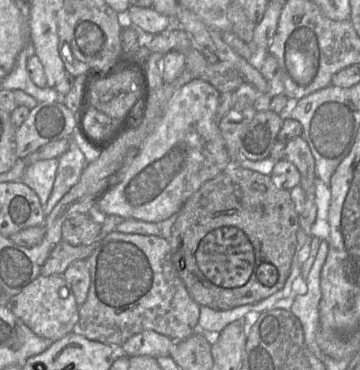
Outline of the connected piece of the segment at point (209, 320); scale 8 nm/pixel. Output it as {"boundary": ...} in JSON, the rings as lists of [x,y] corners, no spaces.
{"boundary":[[[295,251],[290,274],[282,289],[256,304],[243,305],[227,311],[215,311],[206,306],[200,306],[198,329],[200,331],[213,331],[221,333],[230,323],[242,320],[250,313],[262,313],[272,310],[273,305],[278,300],[289,297],[294,280],[300,276],[302,272],[302,266],[299,264],[297,259],[298,252],[299,251]]]}

